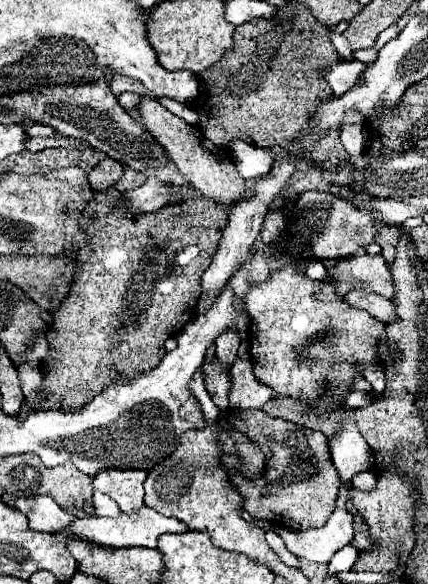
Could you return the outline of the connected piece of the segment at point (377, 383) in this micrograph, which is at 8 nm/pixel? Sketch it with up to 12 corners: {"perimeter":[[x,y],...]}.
{"perimeter":[[366,365],[363,373],[372,390],[382,395],[386,386],[383,372]]}

